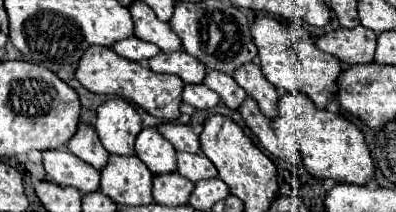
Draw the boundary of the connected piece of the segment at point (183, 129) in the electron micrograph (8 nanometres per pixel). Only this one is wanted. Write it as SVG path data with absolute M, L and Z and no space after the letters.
M163 123L157 127L159 133L171 141L171 145L177 151L187 151L187 153L201 153L199 137L193 133L189 125L179 125L179 123Z

